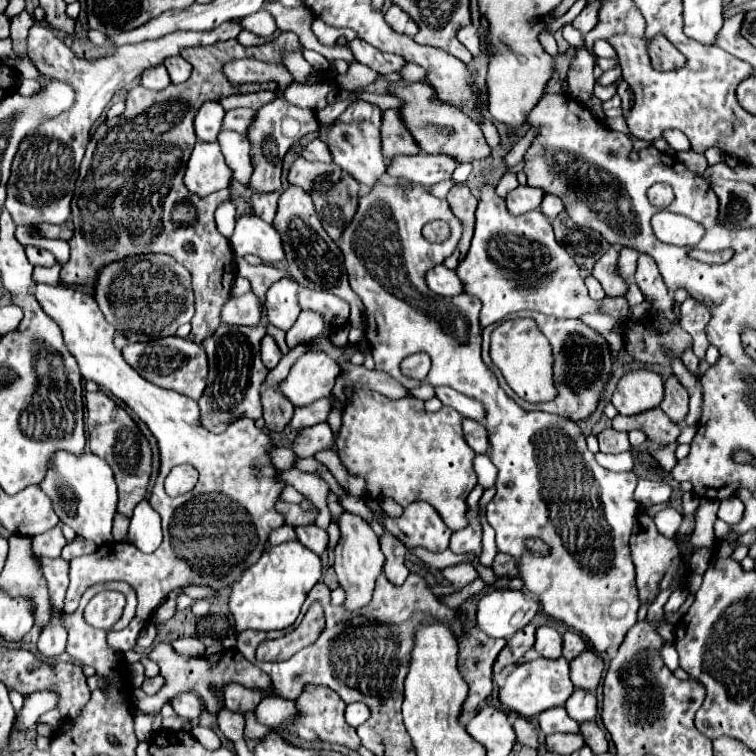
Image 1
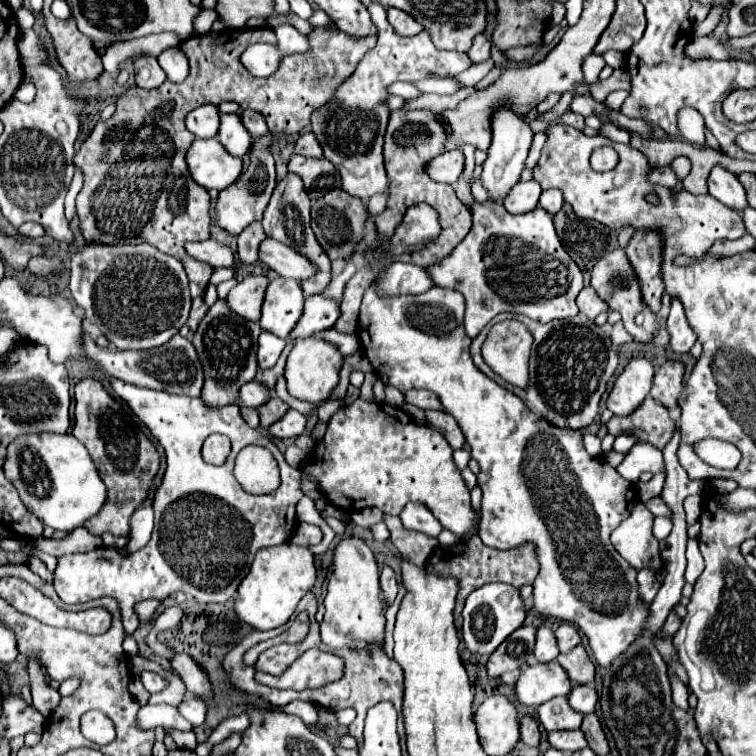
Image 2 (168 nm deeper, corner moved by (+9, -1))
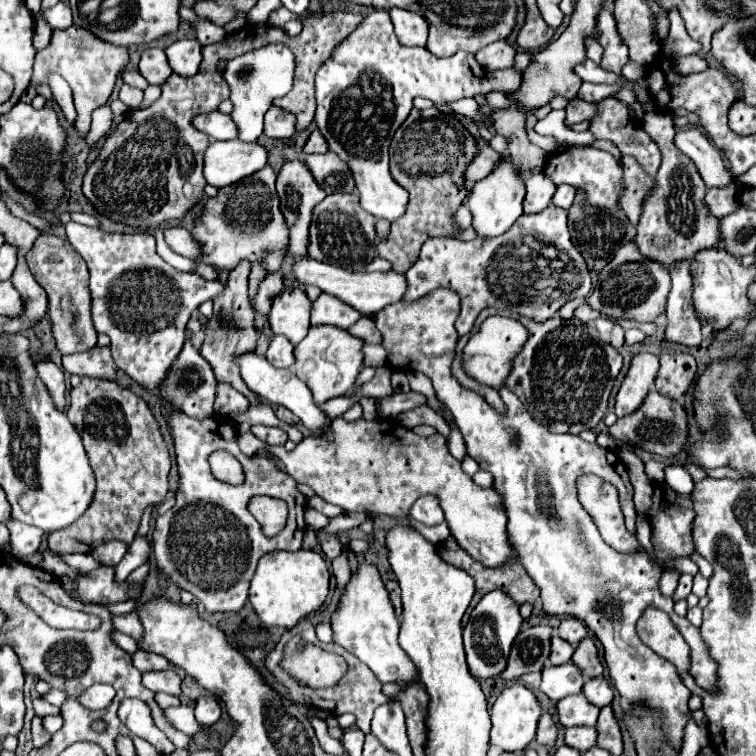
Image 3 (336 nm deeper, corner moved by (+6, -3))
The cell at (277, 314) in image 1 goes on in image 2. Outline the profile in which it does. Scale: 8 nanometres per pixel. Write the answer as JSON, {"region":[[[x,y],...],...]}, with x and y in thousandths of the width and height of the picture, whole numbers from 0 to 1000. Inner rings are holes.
{"region":[[[364,368],[358,370],[345,415],[345,434],[361,439],[369,447],[380,447],[401,413],[401,384],[393,370]]]}

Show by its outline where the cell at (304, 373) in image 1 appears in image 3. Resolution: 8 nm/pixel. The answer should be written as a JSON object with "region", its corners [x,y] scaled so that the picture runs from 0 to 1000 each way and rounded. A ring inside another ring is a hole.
{"region":[[[413,431],[405,447],[397,455],[392,455],[392,479],[386,489],[397,503],[407,505],[407,513],[413,516],[418,534],[429,534],[439,526],[455,524],[466,513],[479,481],[479,455],[481,452],[476,447],[468,447],[458,437],[442,431]]]}

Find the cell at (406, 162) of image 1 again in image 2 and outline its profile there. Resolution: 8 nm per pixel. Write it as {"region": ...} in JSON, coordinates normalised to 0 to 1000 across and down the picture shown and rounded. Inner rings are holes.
{"region":[[[610,196],[586,201],[583,206],[578,206],[575,212],[570,212],[565,217],[565,230],[575,238],[575,241],[586,241],[586,243],[602,243],[610,233],[615,217],[615,206],[610,201]]]}

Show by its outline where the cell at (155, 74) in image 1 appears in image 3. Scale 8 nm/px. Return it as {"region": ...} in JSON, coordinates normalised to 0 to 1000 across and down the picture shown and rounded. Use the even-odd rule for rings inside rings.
{"region":[[[196,63],[185,77],[185,98],[193,103],[198,114],[214,114],[228,98],[228,90],[220,79],[217,66]]]}

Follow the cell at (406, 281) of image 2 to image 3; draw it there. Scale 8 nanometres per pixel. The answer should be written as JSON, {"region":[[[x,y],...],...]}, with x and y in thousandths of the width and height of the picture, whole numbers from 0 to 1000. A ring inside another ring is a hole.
{"region":[[[410,339],[389,347],[386,349],[386,362],[392,365],[392,370],[399,378],[415,376],[426,386],[450,394],[452,399],[458,399],[466,407],[471,407],[476,415],[487,415],[487,418],[495,418],[505,407],[529,399],[534,394],[537,384],[540,384],[537,365],[534,362],[524,362],[521,357],[513,357],[513,360],[492,360],[492,362],[487,362],[487,360],[463,360],[463,357],[450,354],[450,352],[439,352],[439,349],[431,349],[431,347],[421,347],[421,344],[410,341]]]}

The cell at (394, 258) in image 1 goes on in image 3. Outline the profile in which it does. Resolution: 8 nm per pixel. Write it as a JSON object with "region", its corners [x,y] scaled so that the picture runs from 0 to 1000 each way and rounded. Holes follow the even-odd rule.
{"region":[[[595,384],[590,392],[563,392],[548,399],[526,399],[495,418],[495,429],[505,442],[505,458],[513,466],[511,484],[516,489],[558,492],[571,503],[577,526],[587,532],[601,548],[603,563],[614,574],[619,603],[624,603],[635,622],[651,627],[651,646],[664,656],[664,669],[672,683],[672,717],[683,730],[688,746],[717,780],[717,807],[733,815],[759,815],[770,820],[799,857],[799,876],[812,910],[833,931],[852,929],[860,937],[878,942],[876,958],[892,987],[902,984],[905,960],[910,952],[913,913],[905,907],[894,881],[862,862],[841,839],[841,823],[854,804],[878,807],[897,836],[913,854],[913,892],[923,894],[923,905],[937,910],[947,897],[947,876],[937,870],[934,854],[921,828],[907,817],[892,812],[892,796],[878,791],[870,780],[873,749],[865,749],[852,728],[844,738],[831,738],[810,728],[794,709],[783,683],[765,661],[765,632],[786,627],[817,646],[828,698],[841,701],[841,675],[836,664],[836,638],[828,619],[820,627],[820,606],[807,595],[780,587],[759,574],[730,574],[712,561],[693,542],[693,534],[675,516],[667,513],[667,500],[675,489],[677,471],[698,447],[698,437],[677,421],[648,418],[635,439],[622,447],[614,460],[614,487],[630,503],[659,513],[669,545],[653,542],[632,519],[608,511],[598,495],[601,460],[606,439],[601,426],[608,415],[608,392]]]}

